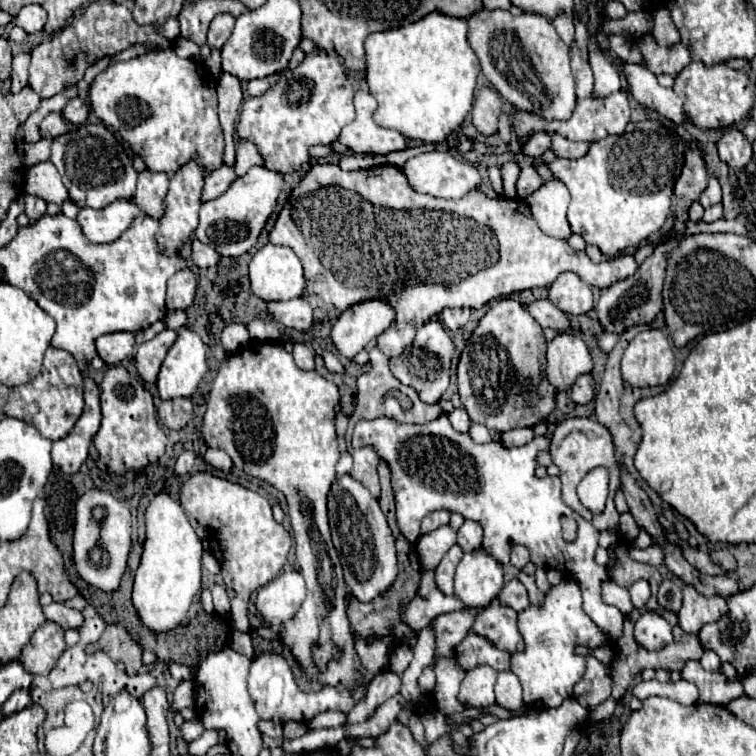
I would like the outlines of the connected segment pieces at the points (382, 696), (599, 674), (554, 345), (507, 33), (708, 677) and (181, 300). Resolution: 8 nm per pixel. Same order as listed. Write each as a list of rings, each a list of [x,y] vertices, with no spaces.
[[[382,672],[378,674],[368,688],[368,696],[362,698],[350,712],[346,724],[354,724],[358,720],[364,720],[364,714],[374,714],[376,708],[380,708],[388,698],[400,692],[400,676],[394,672]]]
[[[588,658],[586,674],[584,678],[574,686],[574,698],[584,706],[584,708],[594,708],[610,698],[610,688],[612,688],[612,678],[610,678],[610,668],[600,664],[596,658]]]
[[[560,332],[552,342],[548,342],[546,376],[556,392],[568,390],[580,374],[588,374],[590,370],[592,358],[584,340]]]
[[[478,10],[468,18],[468,44],[480,60],[484,76],[518,110],[528,110],[544,116],[546,120],[566,120],[570,118],[576,106],[574,76],[570,72],[570,52],[568,46],[560,40],[554,26],[548,18],[538,14],[520,14],[512,16],[506,10]]]
[[[688,662],[682,668],[682,680],[692,682],[698,688],[698,702],[704,704],[726,706],[728,702],[744,696],[740,676],[736,680],[730,680],[724,672],[706,672],[700,662]]]
[[[182,268],[168,280],[166,306],[186,310],[192,304],[194,294],[196,294],[196,274],[190,268]]]

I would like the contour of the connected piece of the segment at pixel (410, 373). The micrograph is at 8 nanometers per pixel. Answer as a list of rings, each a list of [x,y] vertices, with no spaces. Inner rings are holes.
[[[430,320],[418,328],[416,338],[410,348],[406,348],[398,358],[390,358],[392,374],[406,386],[412,386],[420,400],[426,404],[434,404],[448,390],[450,384],[450,364],[452,364],[454,344],[438,320]]]

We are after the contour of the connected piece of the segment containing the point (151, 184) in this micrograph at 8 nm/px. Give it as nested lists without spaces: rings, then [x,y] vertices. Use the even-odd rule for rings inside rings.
[[[148,168],[138,174],[138,188],[134,202],[152,218],[162,218],[162,202],[168,192],[170,178],[164,172],[150,172]]]

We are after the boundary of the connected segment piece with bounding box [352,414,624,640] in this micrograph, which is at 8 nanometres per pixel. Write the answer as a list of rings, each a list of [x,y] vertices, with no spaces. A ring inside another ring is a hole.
[[[446,414],[438,416],[432,422],[426,424],[402,424],[396,422],[394,418],[374,418],[374,420],[360,420],[354,428],[352,434],[352,446],[362,448],[370,446],[374,452],[390,466],[390,476],[392,476],[392,488],[394,488],[394,498],[396,498],[396,520],[402,536],[410,542],[416,544],[420,538],[420,522],[426,514],[446,508],[450,512],[460,512],[468,520],[476,520],[484,528],[484,540],[482,546],[500,562],[508,564],[510,562],[510,550],[514,544],[524,544],[530,550],[530,558],[536,566],[540,568],[556,568],[562,574],[570,574],[582,588],[582,598],[584,598],[584,612],[612,638],[618,640],[622,634],[622,622],[624,614],[602,602],[600,598],[600,586],[604,580],[608,580],[608,570],[606,566],[598,566],[594,562],[594,552],[598,548],[598,536],[600,532],[594,530],[590,522],[586,522],[582,516],[574,514],[570,510],[562,496],[560,488],[562,482],[560,478],[536,478],[534,470],[538,466],[538,454],[544,450],[550,450],[550,436],[536,436],[532,442],[520,448],[506,448],[500,442],[488,442],[488,444],[476,444],[470,434],[456,432],[448,420]],[[572,516],[578,524],[578,538],[574,542],[566,542],[562,538],[562,518]]]

